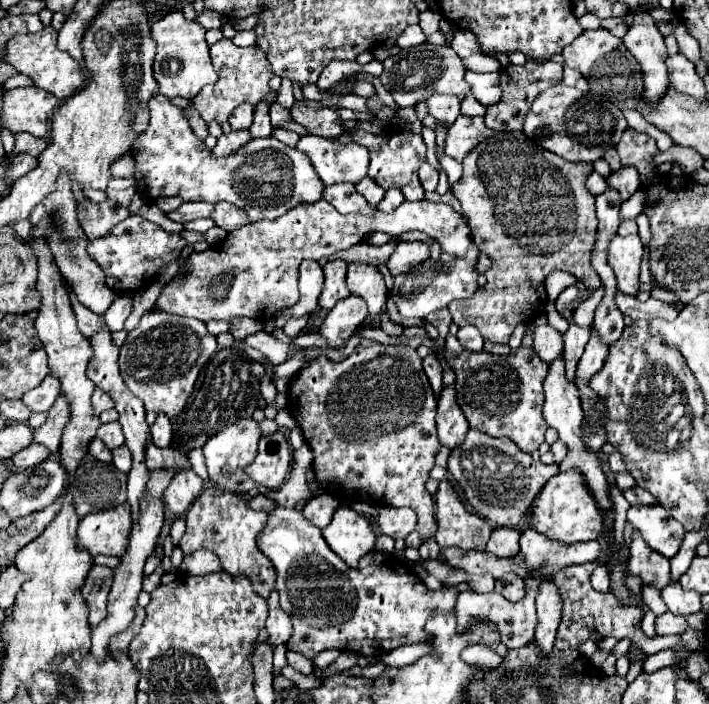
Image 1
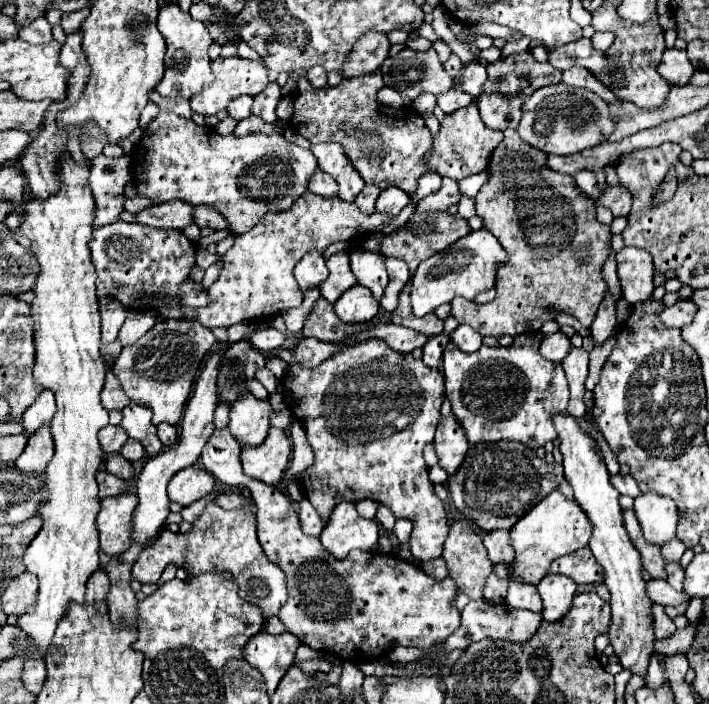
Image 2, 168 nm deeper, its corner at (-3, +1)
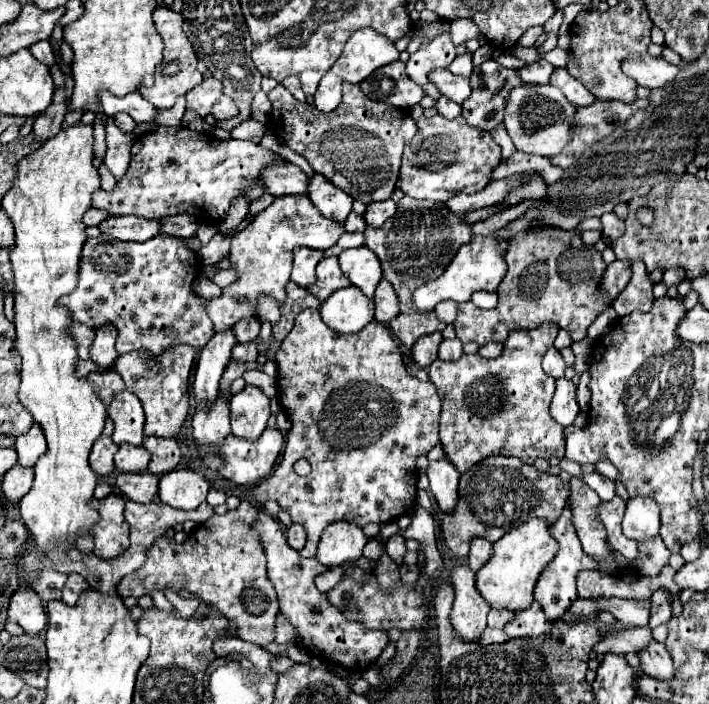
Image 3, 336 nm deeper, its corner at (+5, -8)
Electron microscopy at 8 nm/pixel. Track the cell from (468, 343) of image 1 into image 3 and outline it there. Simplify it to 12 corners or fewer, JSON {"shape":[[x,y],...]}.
{"shape":[[443,339],[439,345],[441,361],[455,361],[463,355],[459,339]]}

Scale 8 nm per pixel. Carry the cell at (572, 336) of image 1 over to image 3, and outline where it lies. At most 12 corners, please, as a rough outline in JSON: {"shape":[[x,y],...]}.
{"shape":[[557,379],[551,417],[563,427],[579,415],[575,385]]}

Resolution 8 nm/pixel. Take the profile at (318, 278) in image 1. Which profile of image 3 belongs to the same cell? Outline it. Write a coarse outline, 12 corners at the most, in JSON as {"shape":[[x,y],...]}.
{"shape":[[293,249],[291,281],[307,287],[315,281],[321,249]]}

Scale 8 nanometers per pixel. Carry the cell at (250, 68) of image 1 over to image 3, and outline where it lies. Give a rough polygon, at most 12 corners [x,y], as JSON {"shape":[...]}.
{"shape":[[203,79],[191,89],[187,109],[201,117],[209,115],[213,103],[223,95],[221,83]]}

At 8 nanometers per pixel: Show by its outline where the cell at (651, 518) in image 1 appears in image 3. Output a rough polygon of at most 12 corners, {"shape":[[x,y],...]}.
{"shape":[[651,497],[627,501],[623,535],[659,535],[659,505]]}

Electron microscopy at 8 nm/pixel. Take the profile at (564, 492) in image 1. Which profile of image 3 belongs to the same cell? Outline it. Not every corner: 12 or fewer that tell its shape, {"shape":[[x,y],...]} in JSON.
{"shape":[[541,519],[511,529],[475,573],[495,609],[527,609],[557,543]]}

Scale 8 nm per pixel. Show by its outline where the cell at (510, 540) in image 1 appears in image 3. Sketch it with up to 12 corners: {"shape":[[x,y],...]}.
{"shape":[[475,537],[467,557],[471,571],[479,571],[491,557],[493,545]]}

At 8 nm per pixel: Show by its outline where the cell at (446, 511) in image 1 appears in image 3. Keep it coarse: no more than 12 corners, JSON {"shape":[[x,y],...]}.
{"shape":[[453,571],[451,625],[465,641],[487,629],[489,603],[475,591],[475,573]]}

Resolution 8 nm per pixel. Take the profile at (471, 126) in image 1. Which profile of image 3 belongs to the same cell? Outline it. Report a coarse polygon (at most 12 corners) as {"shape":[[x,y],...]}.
{"shape":[[421,117],[397,189],[477,193],[501,147],[463,117]]}

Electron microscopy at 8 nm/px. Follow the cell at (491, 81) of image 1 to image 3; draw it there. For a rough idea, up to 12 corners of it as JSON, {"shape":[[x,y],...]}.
{"shape":[[449,69],[427,77],[441,95],[463,103],[471,95],[469,79]]}

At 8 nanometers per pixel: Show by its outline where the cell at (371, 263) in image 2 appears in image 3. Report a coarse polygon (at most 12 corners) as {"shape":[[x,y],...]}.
{"shape":[[367,247],[341,251],[349,281],[371,299],[381,263]]}

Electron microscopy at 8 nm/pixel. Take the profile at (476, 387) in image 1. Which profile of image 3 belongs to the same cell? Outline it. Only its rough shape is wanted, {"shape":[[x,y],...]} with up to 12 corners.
{"shape":[[555,323],[495,359],[437,359],[441,447],[459,473],[491,455],[565,457],[541,359]]}

